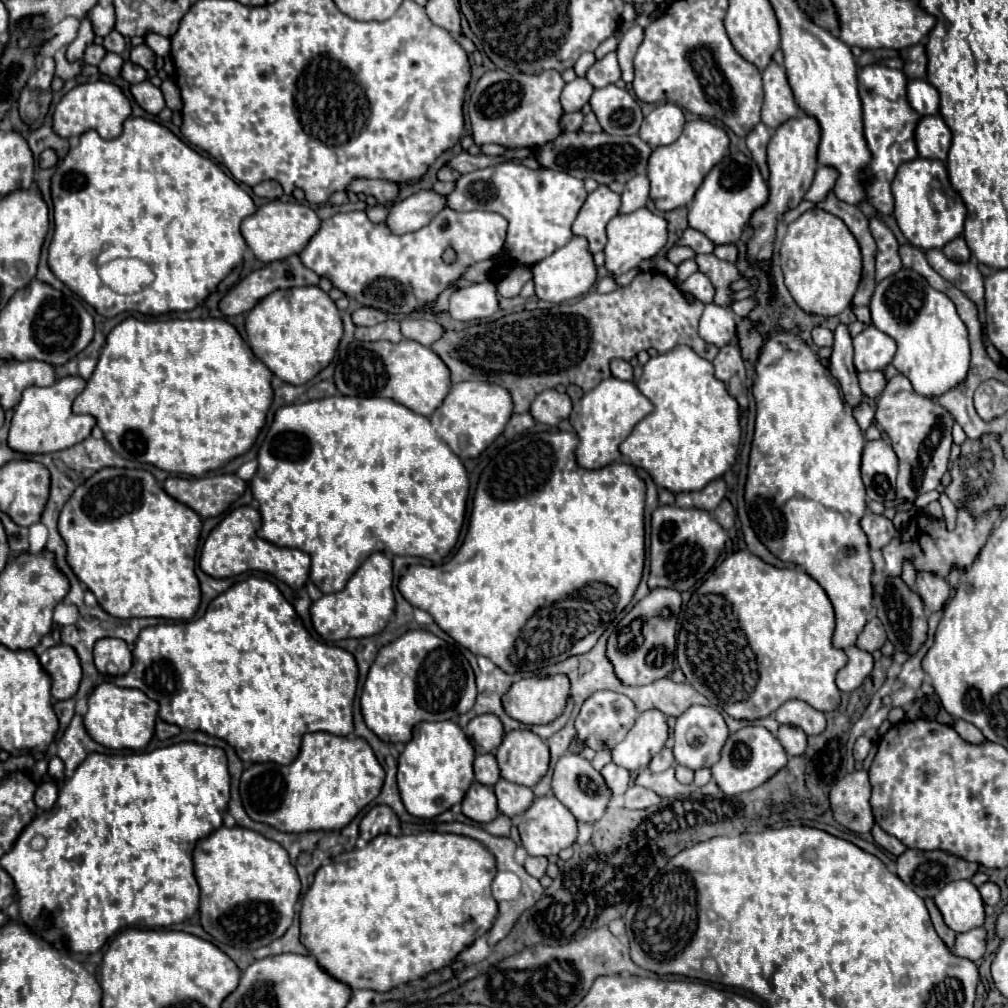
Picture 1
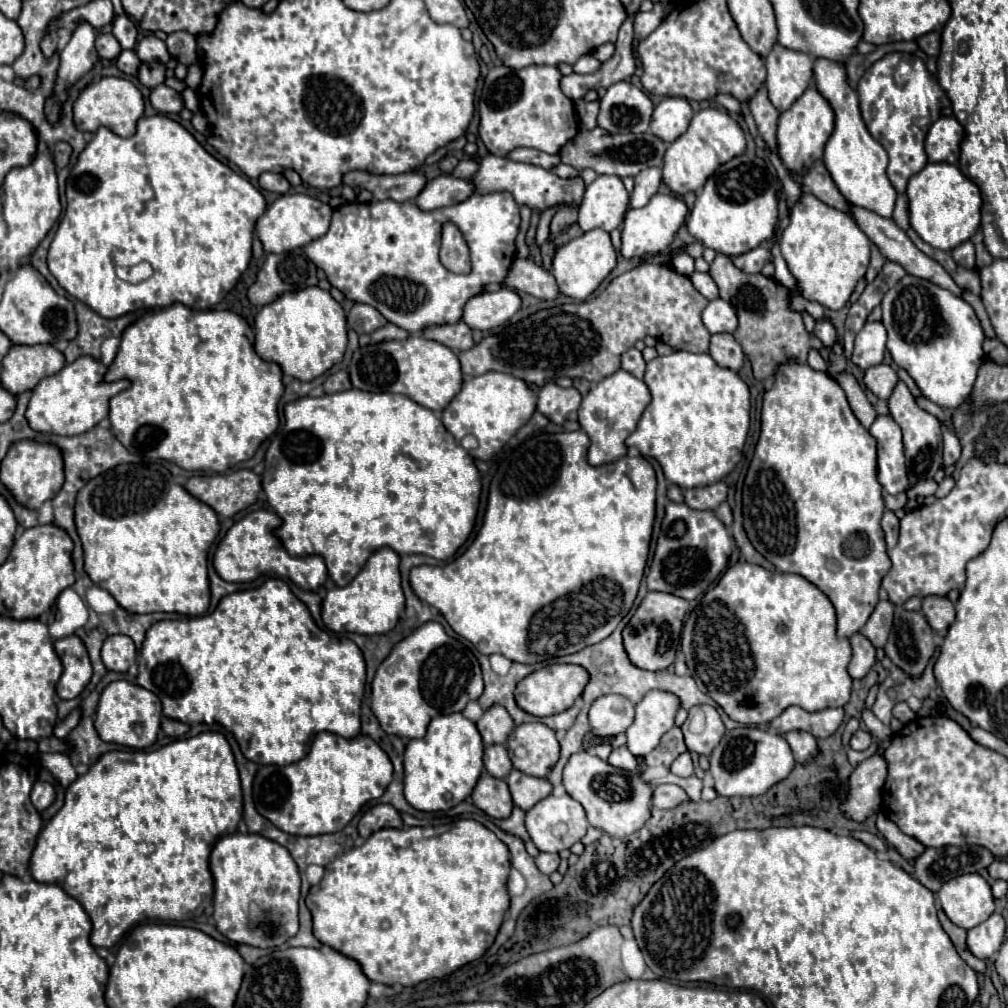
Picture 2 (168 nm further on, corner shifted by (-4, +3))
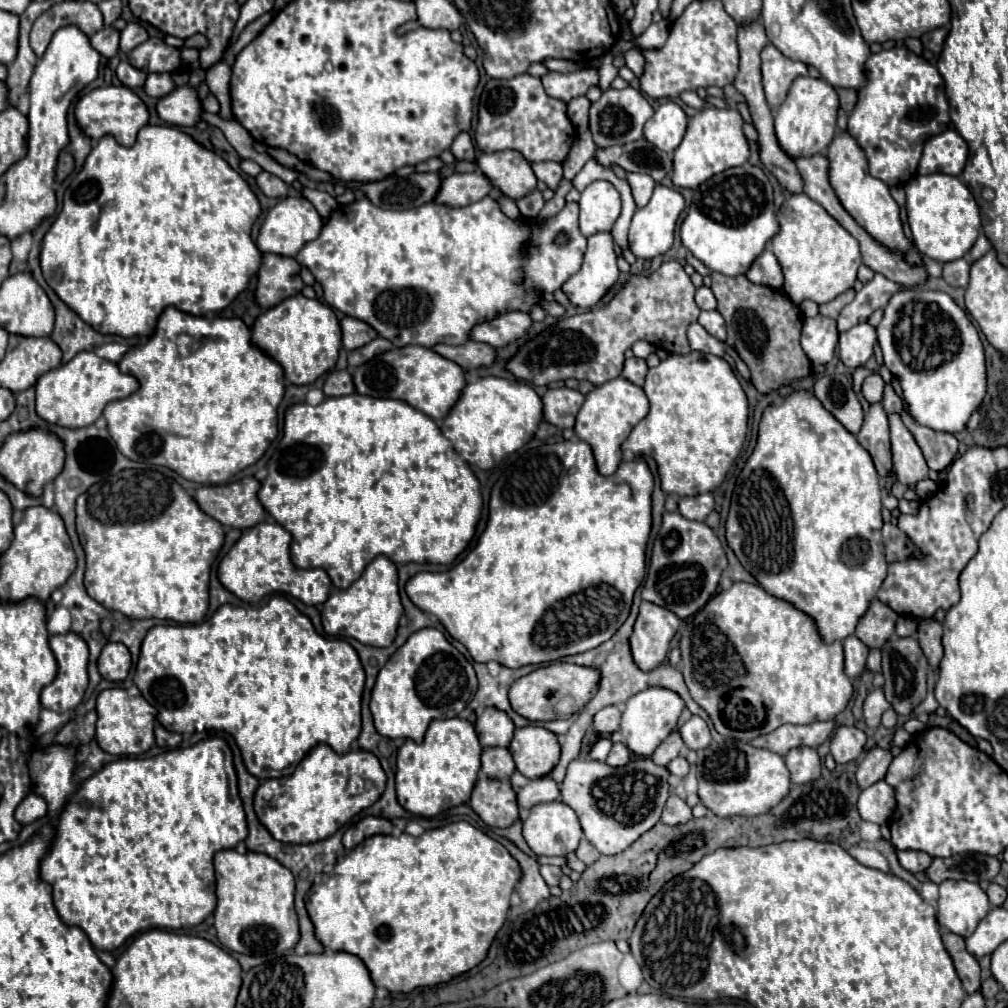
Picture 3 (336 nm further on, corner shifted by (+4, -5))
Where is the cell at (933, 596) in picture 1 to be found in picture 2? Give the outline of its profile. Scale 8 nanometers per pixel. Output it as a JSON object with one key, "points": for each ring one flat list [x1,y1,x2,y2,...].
{"points":[[927,597,923,599,923,615,929,621,931,629,945,637,947,629,955,621,955,607,947,597]]}

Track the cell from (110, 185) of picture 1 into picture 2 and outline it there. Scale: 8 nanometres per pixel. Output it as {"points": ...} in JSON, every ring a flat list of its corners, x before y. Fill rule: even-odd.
{"points":[[165,115,141,117,137,133,131,137,119,137,111,129,101,127,79,155,67,179,67,209,49,247,49,271,69,295,107,319,171,303,211,309,249,267,255,223,265,207,265,197,249,179,207,153,185,127],[137,263,149,263,153,275,135,285,117,279,117,267,133,267]]}

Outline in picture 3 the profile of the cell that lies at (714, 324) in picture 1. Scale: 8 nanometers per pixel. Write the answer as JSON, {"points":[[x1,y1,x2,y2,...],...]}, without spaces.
{"points":[[701,311,699,323,705,327,707,333,725,341,725,319,721,317,719,311]]}

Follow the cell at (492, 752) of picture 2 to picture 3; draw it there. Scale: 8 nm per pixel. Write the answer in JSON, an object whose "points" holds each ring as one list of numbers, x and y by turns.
{"points":[[487,747,481,753,481,771,489,777,489,779,509,779,511,773,515,771,515,763,509,755,507,749,501,747]]}

